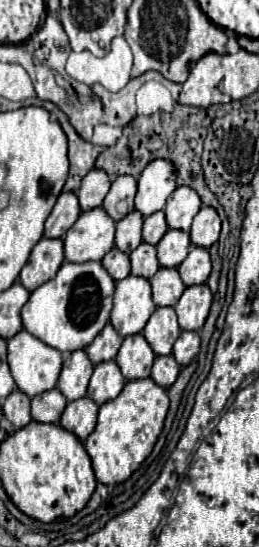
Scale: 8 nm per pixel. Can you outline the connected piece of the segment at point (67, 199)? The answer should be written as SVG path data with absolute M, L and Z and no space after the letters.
M64 191L50 217L46 219L46 229L44 229L44 237L50 237L50 239L56 239L56 237L64 237L66 231L74 225L74 221L80 217L82 209L78 205L78 197L72 193L72 191Z

